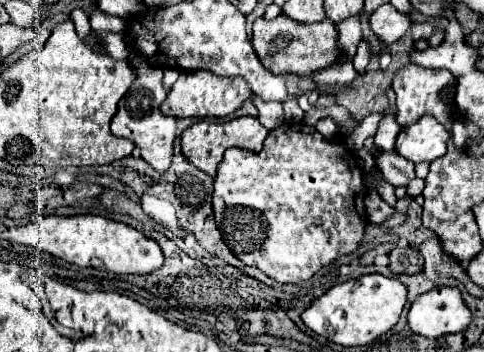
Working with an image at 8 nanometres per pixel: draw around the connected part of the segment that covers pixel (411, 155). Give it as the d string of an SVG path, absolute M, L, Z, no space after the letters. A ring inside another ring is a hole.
M423 116L409 128L401 128L395 150L415 164L423 160L433 162L435 158L445 154L447 138L451 138L451 134L441 122L431 116Z

